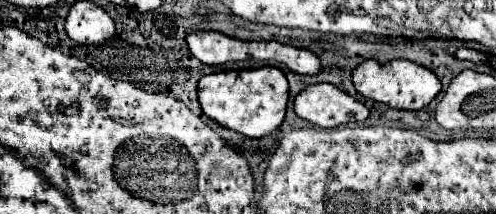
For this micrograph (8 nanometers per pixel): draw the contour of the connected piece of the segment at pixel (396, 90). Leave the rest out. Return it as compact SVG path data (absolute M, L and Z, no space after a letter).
M367 59L353 69L353 83L359 95L385 103L395 109L409 109L409 111L423 109L441 91L441 83L433 71L403 59L395 59L389 63L377 63L375 59Z

